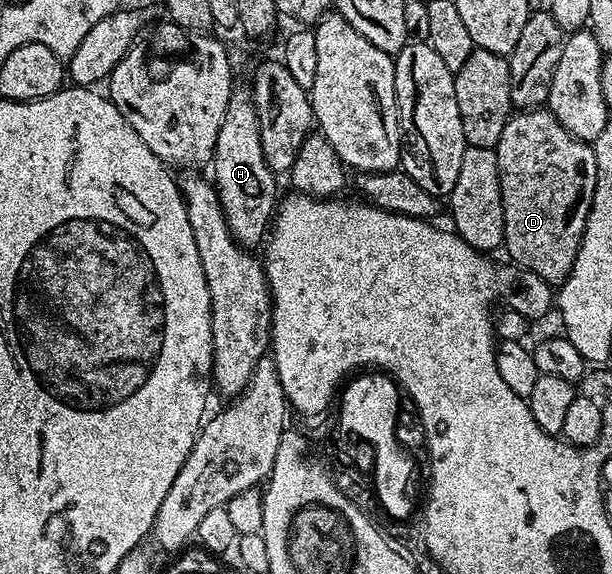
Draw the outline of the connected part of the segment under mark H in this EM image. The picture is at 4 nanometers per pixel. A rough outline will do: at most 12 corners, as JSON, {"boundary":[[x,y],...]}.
{"boundary":[[235,91],[211,180],[233,238],[256,250],[279,204],[248,92]]}

